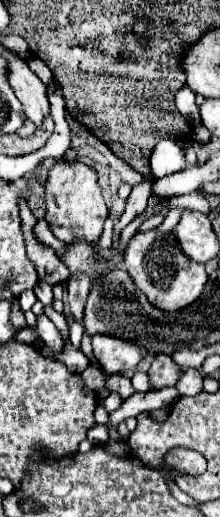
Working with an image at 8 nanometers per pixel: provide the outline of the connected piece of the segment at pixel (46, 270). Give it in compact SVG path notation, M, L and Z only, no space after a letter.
M23 199L19 201L21 207L21 221L23 221L23 233L25 233L25 243L27 243L27 255L29 259L35 263L39 279L47 281L49 285L57 285L65 279L69 279L69 269L61 263L61 259L49 249L49 247L41 247L39 243L35 243L33 237L33 225L37 223L37 219L33 217L31 209L27 207L27 203Z

